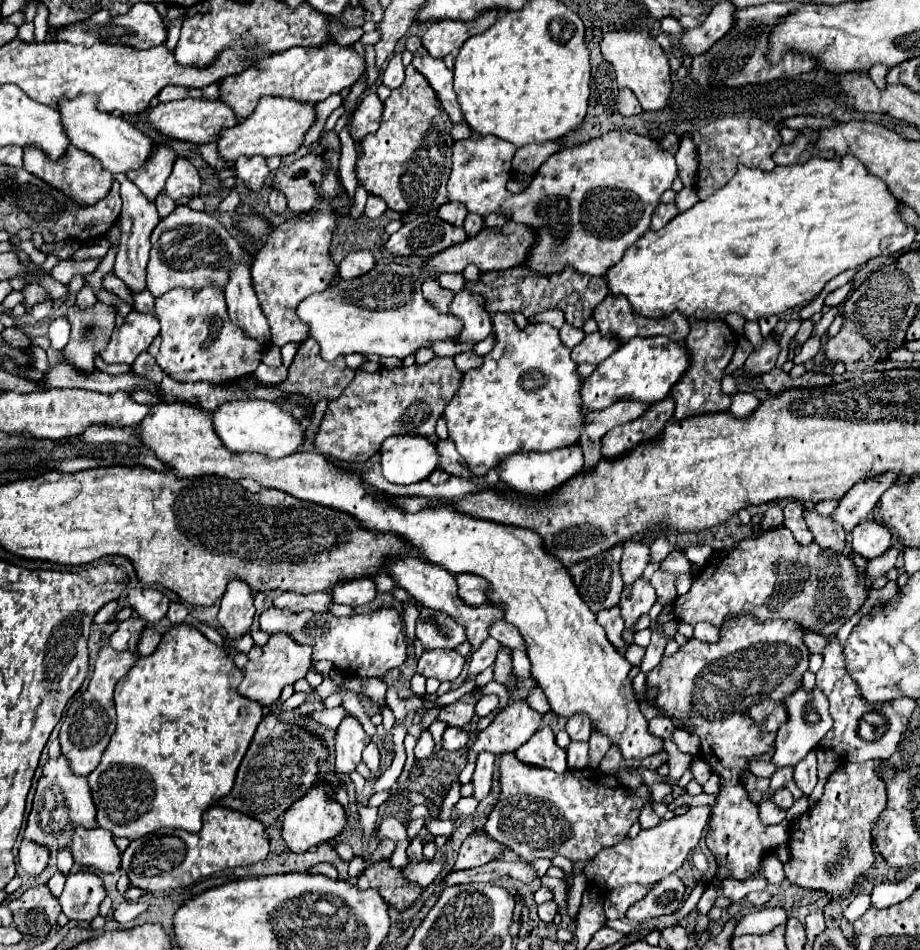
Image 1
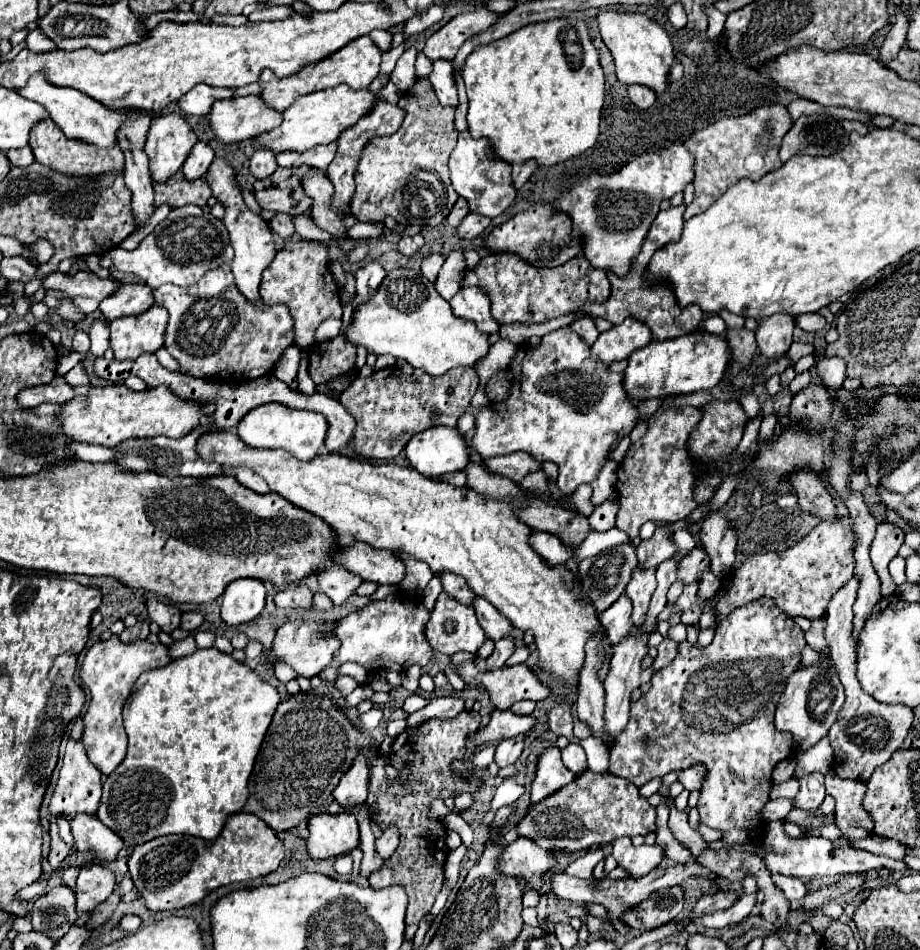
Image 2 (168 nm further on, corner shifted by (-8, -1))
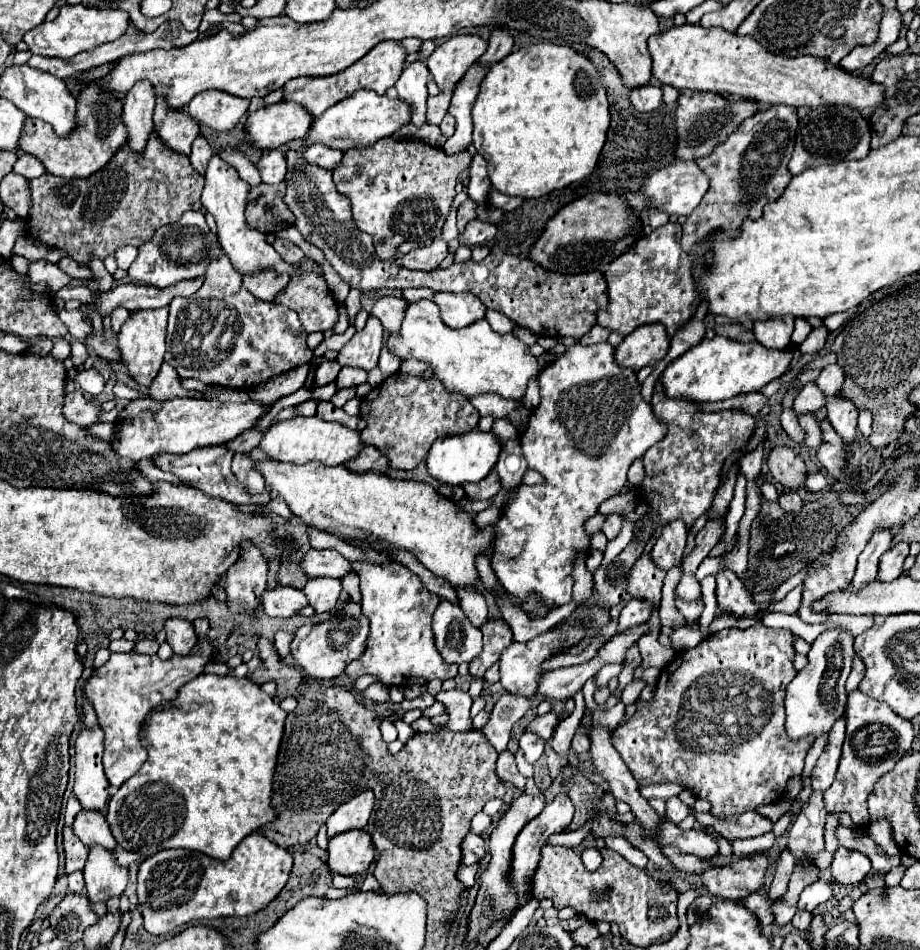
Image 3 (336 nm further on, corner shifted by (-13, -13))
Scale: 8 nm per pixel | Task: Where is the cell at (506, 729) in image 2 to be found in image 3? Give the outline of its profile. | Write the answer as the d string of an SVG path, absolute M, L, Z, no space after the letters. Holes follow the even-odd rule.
M548 712L548 714L544 714L544 716L536 716L536 718L526 726L526 732L532 732L532 734L536 734L538 738L542 738L544 742L548 742L556 724L558 724L558 718L556 718L552 712Z

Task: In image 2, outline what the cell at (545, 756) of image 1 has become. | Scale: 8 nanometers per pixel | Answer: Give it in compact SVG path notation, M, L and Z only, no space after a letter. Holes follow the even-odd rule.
M557 746L547 748L537 764L537 774L531 784L531 804L545 800L549 794L557 792L561 786L567 786L575 778L561 762L561 750Z

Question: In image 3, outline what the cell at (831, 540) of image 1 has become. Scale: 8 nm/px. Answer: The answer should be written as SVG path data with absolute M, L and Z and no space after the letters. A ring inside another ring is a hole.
M774 446L768 454L768 468L770 474L790 490L800 490L806 486L808 468L802 460L802 456L788 448L788 446Z

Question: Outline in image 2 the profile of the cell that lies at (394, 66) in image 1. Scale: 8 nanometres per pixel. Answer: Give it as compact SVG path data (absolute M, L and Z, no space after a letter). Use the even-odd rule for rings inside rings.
M409 46L403 56L397 60L395 70L391 72L391 82L401 90L409 90L415 82L417 82L417 74L415 74L415 60L417 60L417 48Z

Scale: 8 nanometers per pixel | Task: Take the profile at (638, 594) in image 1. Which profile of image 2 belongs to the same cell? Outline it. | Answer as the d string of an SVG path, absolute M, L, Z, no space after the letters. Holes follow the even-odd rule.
M637 566L633 570L631 582L627 584L625 592L633 602L633 624L639 626L641 622L645 622L645 614L649 610L649 598L653 596L653 590L657 588L655 582L655 570L653 568L641 568Z

